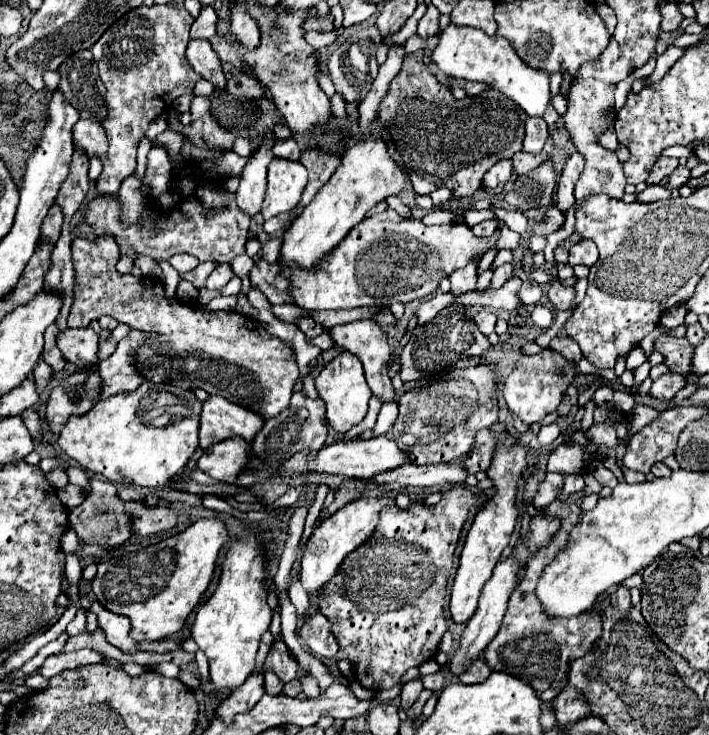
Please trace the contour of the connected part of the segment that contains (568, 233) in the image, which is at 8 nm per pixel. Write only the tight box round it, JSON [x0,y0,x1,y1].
[544,207,576,265]

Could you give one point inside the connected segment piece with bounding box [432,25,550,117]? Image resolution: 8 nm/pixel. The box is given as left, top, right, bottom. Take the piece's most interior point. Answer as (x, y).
(466, 52)

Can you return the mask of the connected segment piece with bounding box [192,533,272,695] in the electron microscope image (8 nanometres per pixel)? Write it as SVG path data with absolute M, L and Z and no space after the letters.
M254 533L232 543L222 565L222 577L214 595L198 609L192 639L208 657L212 685L220 695L236 691L256 667L256 653L262 633L270 627L272 609L266 603L266 575L260 541Z

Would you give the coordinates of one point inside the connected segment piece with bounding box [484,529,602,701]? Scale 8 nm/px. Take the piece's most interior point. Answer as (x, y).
(529, 645)

